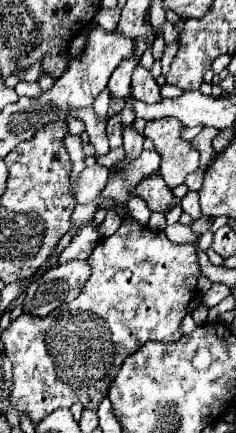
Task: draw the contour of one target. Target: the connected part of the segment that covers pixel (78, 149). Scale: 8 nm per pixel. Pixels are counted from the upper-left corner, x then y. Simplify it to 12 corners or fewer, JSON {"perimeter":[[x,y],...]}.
{"perimeter":[[79,135],[65,136],[64,145],[72,161],[70,187],[85,169],[83,142]]}

